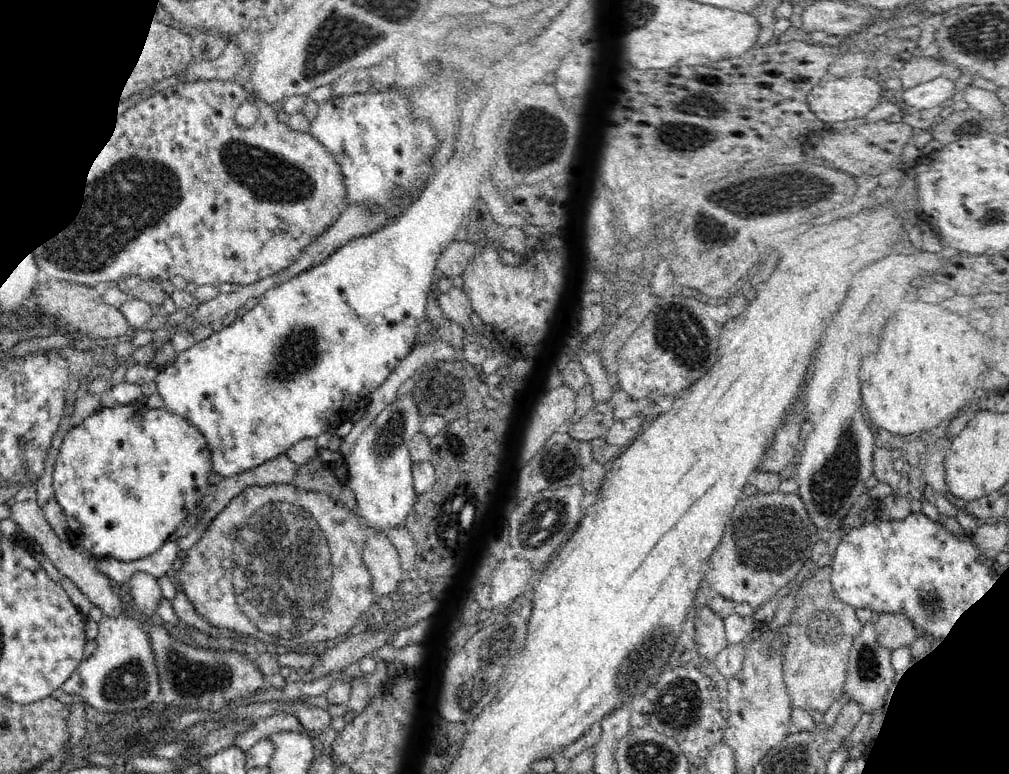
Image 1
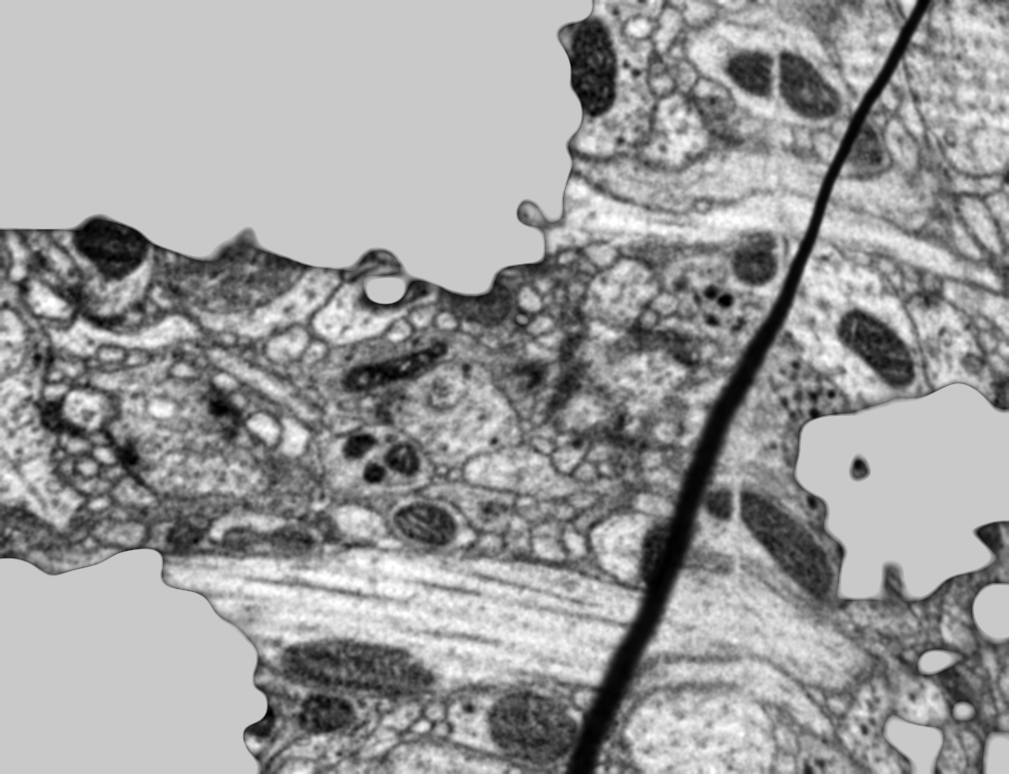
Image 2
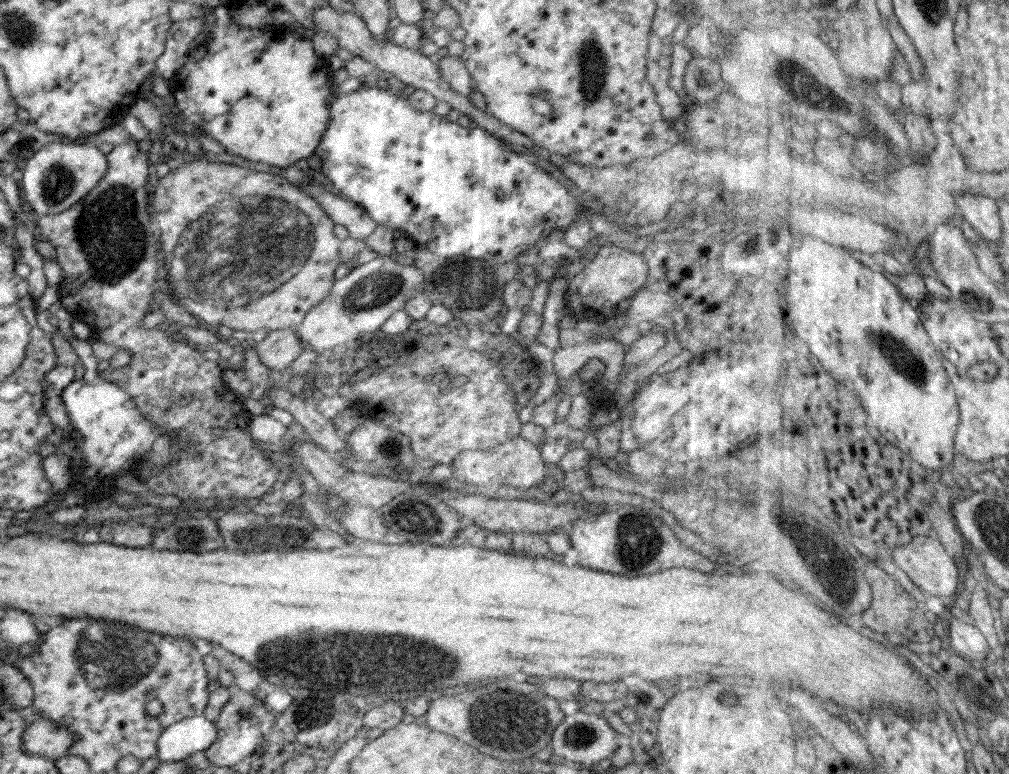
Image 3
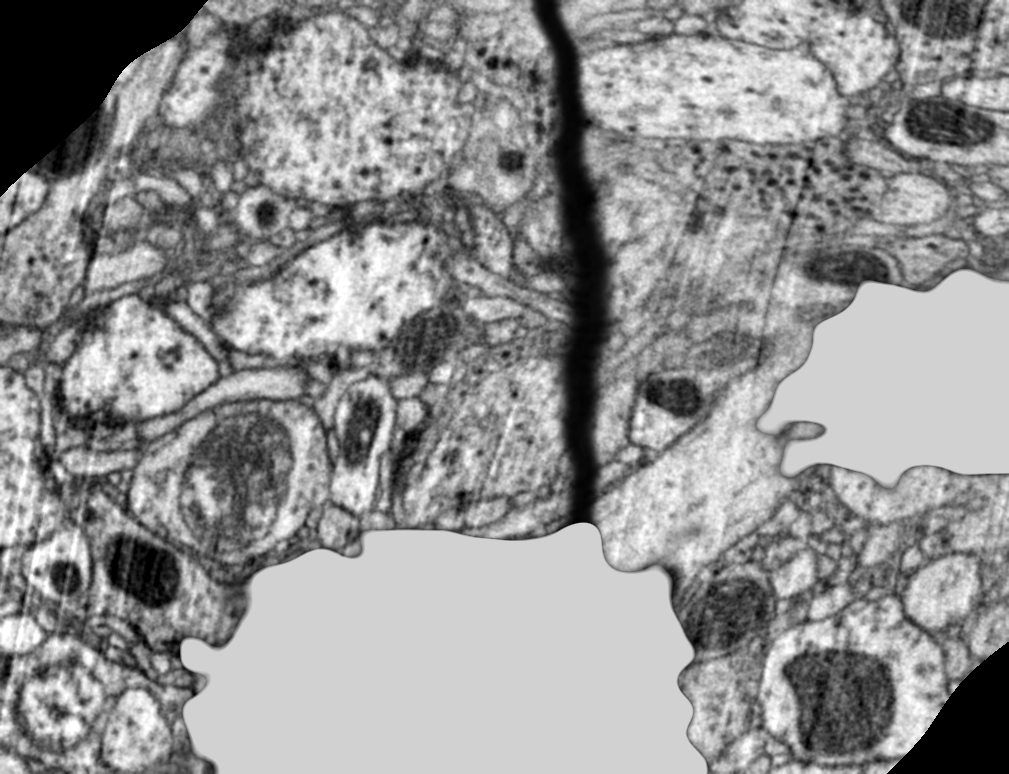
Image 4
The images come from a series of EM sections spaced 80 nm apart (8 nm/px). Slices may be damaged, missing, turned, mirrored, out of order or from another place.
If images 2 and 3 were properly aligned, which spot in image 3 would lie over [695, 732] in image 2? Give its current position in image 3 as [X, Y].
[717, 741]

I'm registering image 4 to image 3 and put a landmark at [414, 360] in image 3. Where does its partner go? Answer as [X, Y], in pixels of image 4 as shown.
[451, 432]

